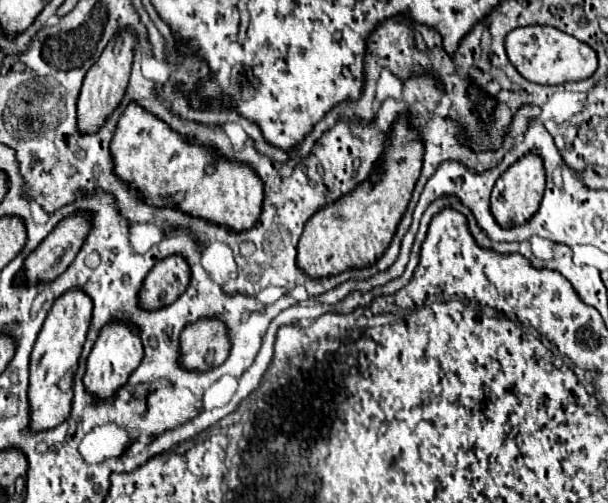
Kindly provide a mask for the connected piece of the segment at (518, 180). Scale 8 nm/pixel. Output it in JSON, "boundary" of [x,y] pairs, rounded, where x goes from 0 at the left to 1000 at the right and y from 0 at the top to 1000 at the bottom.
{"boundary":[[[867,308],[860,316],[854,316],[847,328],[840,328],[814,364],[811,384],[808,384],[808,423],[814,431],[814,439],[824,451],[847,451],[847,447],[860,447],[867,443],[890,408],[893,396],[893,380],[896,380],[896,340],[893,340],[893,324],[883,308]]]}

